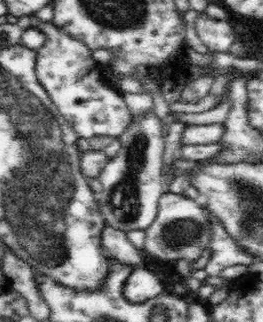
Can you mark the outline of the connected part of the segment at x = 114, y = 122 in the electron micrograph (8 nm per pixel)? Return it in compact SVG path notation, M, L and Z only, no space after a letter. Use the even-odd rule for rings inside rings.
M23 18L17 23L22 29L38 29L46 35L44 46L37 49L35 75L43 90L47 92L62 118L73 127L77 137L86 140L98 136L118 138L132 122L134 113L128 110L124 94L117 87L108 85L105 79L98 79L102 66L92 58L92 50L79 39L67 34L53 22L35 18Z

